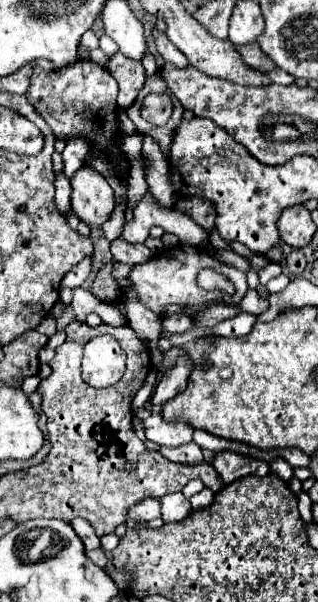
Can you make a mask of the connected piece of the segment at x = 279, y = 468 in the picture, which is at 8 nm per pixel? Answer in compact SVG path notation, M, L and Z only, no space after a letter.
M274 459L274 463L270 463L270 471L284 481L290 481L294 477L294 469L284 459Z

